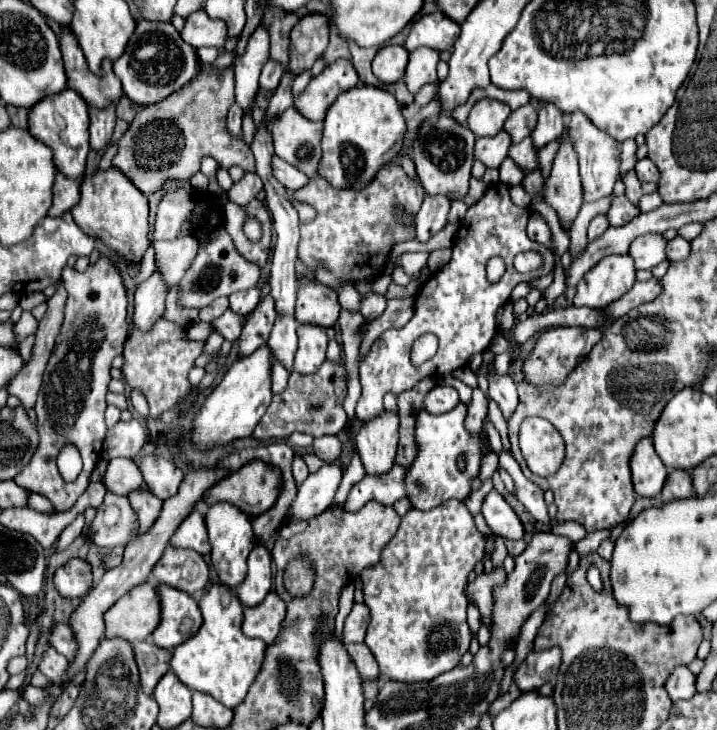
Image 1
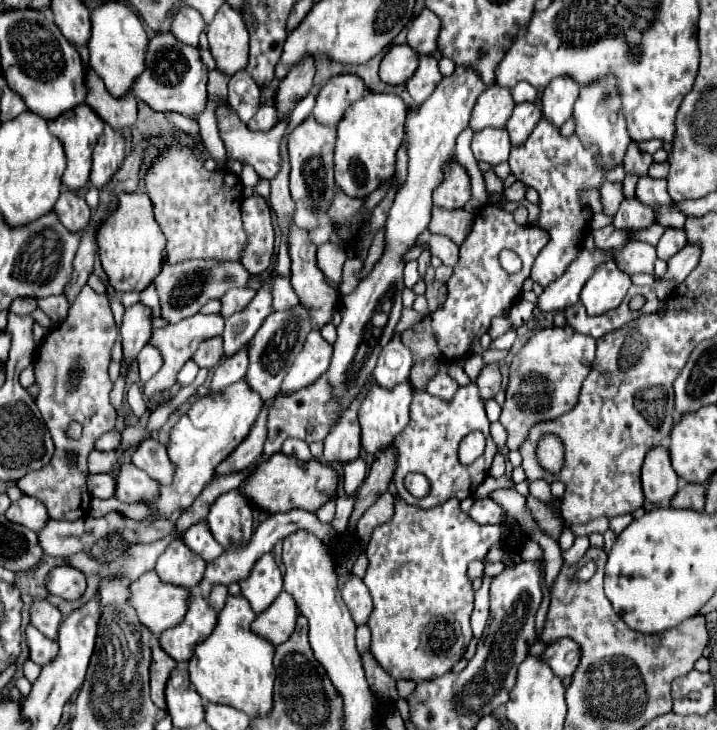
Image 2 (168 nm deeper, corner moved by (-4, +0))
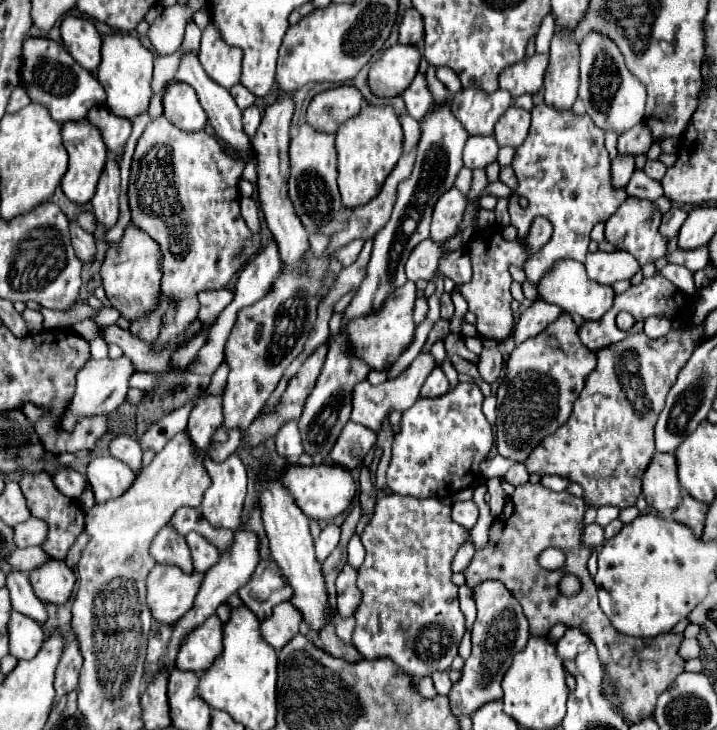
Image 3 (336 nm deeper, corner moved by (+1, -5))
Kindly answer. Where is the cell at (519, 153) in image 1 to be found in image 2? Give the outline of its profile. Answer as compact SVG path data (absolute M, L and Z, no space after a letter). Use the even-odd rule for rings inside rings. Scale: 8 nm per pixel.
M542 117L528 141L512 147L508 163L512 175L524 185L534 187L540 195L540 215L536 225L542 225L550 233L550 243L542 249L542 253L538 253L530 277L546 287L550 281L558 279L582 251L584 235L590 229L592 209L586 203L580 205L580 193L588 189L600 189L604 181L604 169L598 161L598 147L584 147L574 135L562 137L560 129Z

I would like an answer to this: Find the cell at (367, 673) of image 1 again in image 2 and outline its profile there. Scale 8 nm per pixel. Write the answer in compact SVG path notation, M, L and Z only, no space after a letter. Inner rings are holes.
M360 625L356 629L356 645L358 645L358 651L370 649L370 629L368 629L368 625Z

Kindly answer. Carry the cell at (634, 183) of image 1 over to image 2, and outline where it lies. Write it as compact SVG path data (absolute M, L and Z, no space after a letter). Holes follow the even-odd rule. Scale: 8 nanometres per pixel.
M632 141L624 153L624 169L626 173L638 173L640 177L648 175L648 167L652 163L652 155L640 151L638 143Z

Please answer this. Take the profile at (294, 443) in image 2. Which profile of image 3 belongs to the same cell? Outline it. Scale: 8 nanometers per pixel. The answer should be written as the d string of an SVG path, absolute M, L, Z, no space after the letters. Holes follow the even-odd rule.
M287 422L279 434L275 436L275 446L277 454L283 458L299 458L303 454L303 444L301 444L301 434L297 428L297 422Z

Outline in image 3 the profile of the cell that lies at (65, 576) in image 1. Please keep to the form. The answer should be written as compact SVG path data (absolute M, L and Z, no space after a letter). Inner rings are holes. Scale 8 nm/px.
M51 560L39 570L33 570L29 578L37 598L45 604L65 604L75 586L75 574L65 560Z

